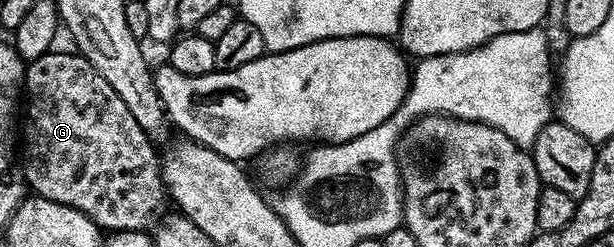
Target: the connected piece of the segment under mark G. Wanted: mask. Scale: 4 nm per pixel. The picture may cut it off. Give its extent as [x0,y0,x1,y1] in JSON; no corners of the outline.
[22,51,166,230]

